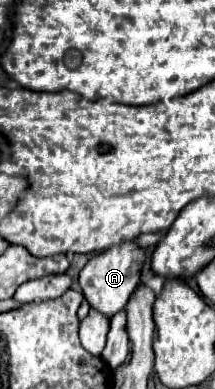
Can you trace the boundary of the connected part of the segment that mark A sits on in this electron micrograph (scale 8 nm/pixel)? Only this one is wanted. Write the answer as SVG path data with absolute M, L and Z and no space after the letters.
M137 239L121 241L119 245L113 245L107 251L95 255L79 273L79 285L89 305L103 311L105 317L113 317L117 311L121 311L139 283L139 275L145 259L147 259L145 249L137 245Z

